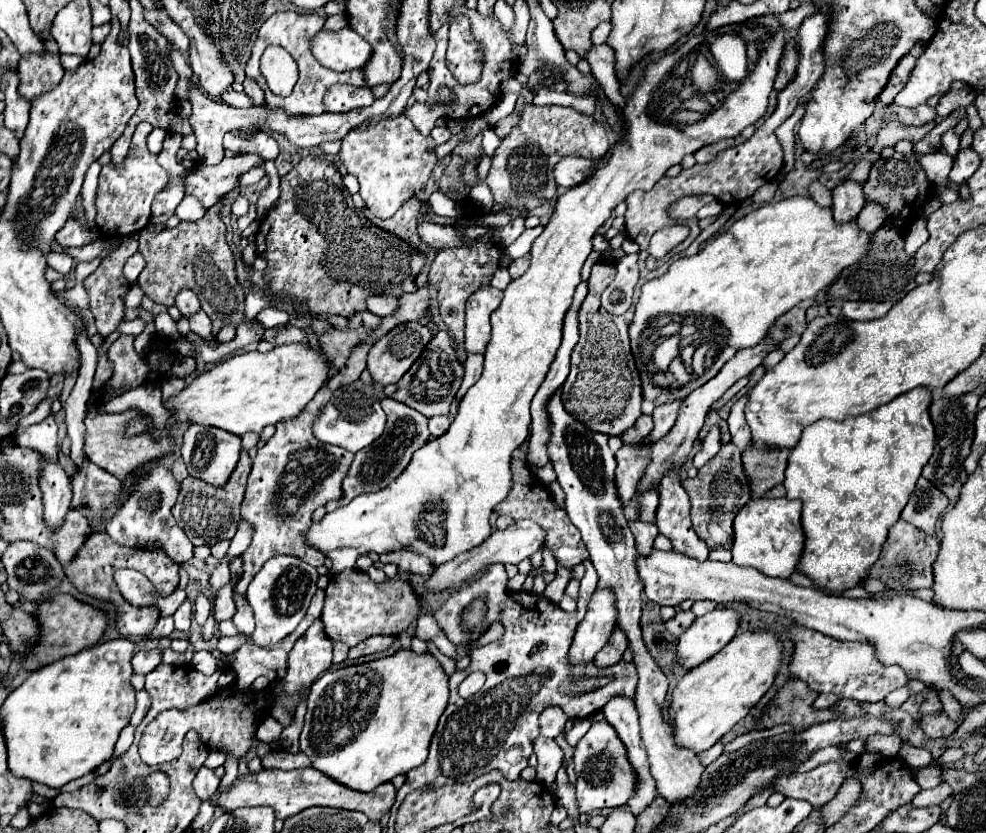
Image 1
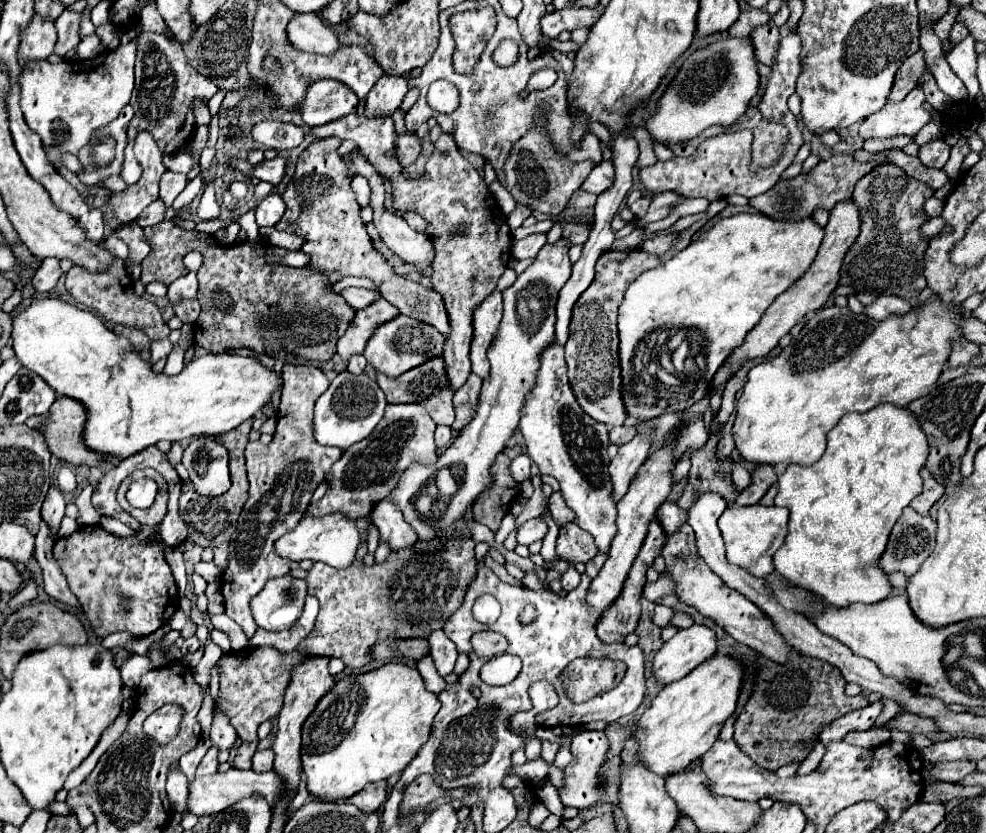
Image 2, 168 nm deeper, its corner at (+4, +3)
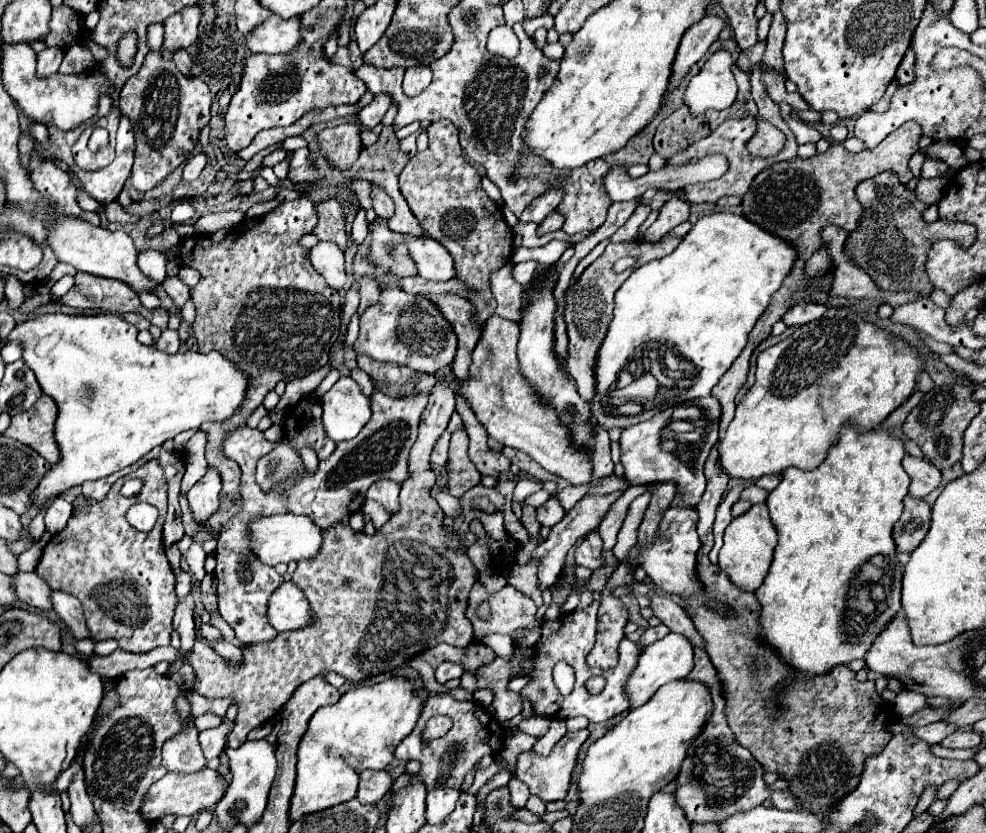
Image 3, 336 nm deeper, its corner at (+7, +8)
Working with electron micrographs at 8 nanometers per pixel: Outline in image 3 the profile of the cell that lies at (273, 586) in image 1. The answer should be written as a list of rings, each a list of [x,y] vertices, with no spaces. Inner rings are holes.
[[[284,581],[270,595],[266,617],[278,633],[306,627],[310,623],[308,599],[302,589],[298,589],[292,581]]]

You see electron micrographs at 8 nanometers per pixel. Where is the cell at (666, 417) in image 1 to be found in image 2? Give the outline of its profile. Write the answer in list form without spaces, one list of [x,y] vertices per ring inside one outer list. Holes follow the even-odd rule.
[[[635,436],[629,444],[621,446],[617,456],[611,460],[609,464],[609,476],[611,476],[611,484],[613,484],[613,500],[619,502],[627,490],[629,484],[635,480],[639,466],[645,462],[647,458],[647,444],[649,440],[645,440],[645,436]]]

